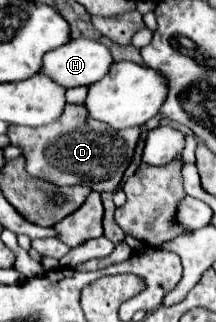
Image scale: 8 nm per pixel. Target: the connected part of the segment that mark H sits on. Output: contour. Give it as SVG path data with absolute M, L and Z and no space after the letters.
M78 38L48 52L42 72L66 88L90 86L106 76L112 62L112 54L104 44L90 38Z

